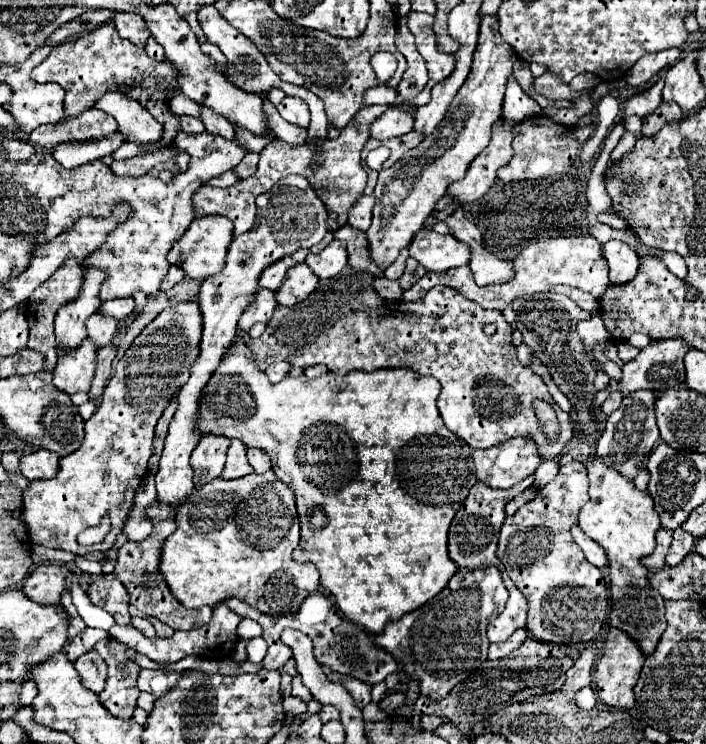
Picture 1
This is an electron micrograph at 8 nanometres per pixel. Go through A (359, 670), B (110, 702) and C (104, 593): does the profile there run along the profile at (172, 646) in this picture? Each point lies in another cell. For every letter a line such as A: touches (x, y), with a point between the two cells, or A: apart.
A: touches (231, 610)
B: touches (118, 641)
C: touches (122, 624)

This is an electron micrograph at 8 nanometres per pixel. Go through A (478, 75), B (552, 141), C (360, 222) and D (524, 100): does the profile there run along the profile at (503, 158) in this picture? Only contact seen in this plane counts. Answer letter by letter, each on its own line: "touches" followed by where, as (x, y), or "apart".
A: touches (475, 157)
B: touches (512, 151)
C: apart
D: touches (507, 121)

